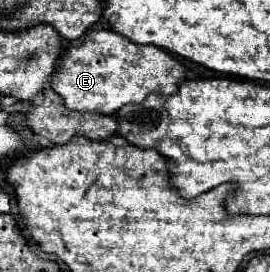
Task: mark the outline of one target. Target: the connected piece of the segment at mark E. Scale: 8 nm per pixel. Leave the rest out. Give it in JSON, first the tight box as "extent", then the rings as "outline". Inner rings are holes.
{"extent":[52,31,188,115],"outline":[[[88,31],[82,45],[66,47],[66,55],[58,61],[58,69],[52,75],[52,89],[64,99],[64,105],[70,111],[78,113],[98,113],[98,115],[116,115],[118,109],[130,103],[142,103],[150,93],[170,97],[178,93],[178,85],[182,81],[188,81],[188,69],[174,57],[170,57],[168,51],[154,47],[154,45],[138,45],[130,39],[110,31]]]}

